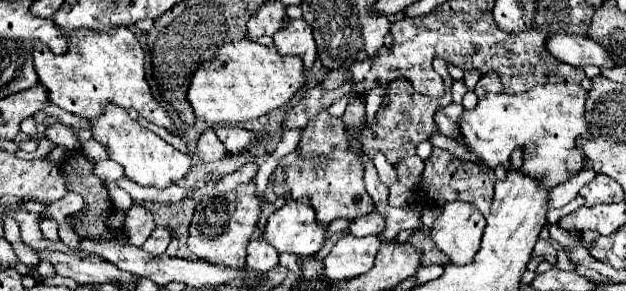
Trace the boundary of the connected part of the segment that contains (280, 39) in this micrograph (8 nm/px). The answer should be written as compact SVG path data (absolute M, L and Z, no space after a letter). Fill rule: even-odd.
M303 18L291 20L287 24L287 28L279 30L273 36L273 40L275 40L275 46L277 46L279 54L301 56L307 70L317 60L317 46L315 46L315 40L313 40L313 30Z

